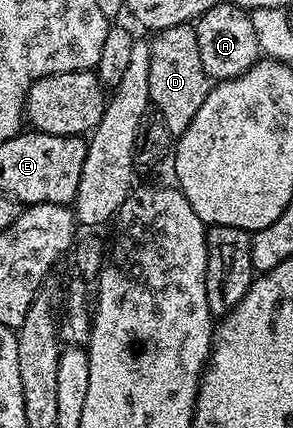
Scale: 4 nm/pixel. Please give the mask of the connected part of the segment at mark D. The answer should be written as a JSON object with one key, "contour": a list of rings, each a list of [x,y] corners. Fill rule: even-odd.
{"contour":[[[192,23],[174,25],[165,31],[155,32],[150,39],[150,97],[155,114],[166,121],[166,129],[174,137],[186,133],[190,129],[190,121],[194,121],[194,113],[202,109],[202,101],[206,101],[210,90],[210,78],[203,68],[201,54],[198,49],[196,28]]]}

